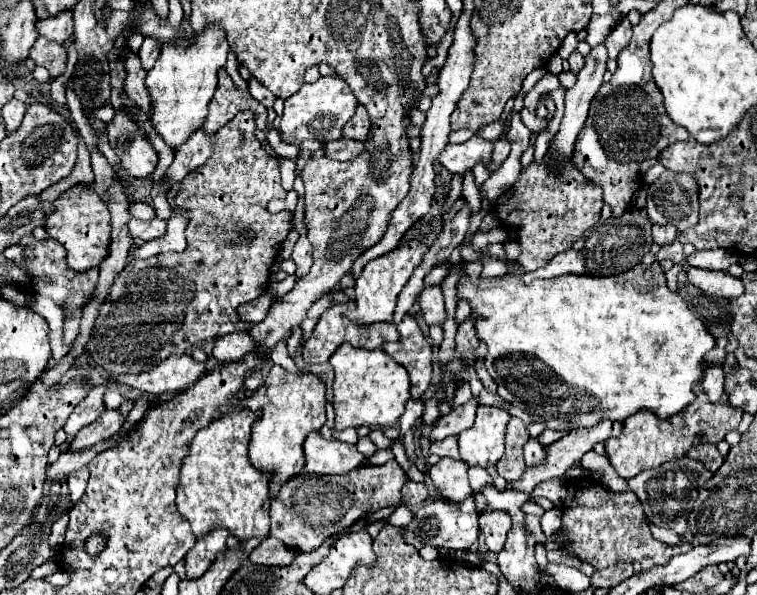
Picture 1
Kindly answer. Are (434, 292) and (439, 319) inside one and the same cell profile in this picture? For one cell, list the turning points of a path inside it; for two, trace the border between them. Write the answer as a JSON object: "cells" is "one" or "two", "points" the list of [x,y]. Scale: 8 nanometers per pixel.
{"cells":"one","points":[[434,306]]}

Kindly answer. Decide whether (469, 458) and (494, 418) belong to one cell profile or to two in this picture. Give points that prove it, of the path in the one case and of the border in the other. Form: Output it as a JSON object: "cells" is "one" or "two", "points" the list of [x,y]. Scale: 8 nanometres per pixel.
{"cells":"one","points":[[486,440]]}

